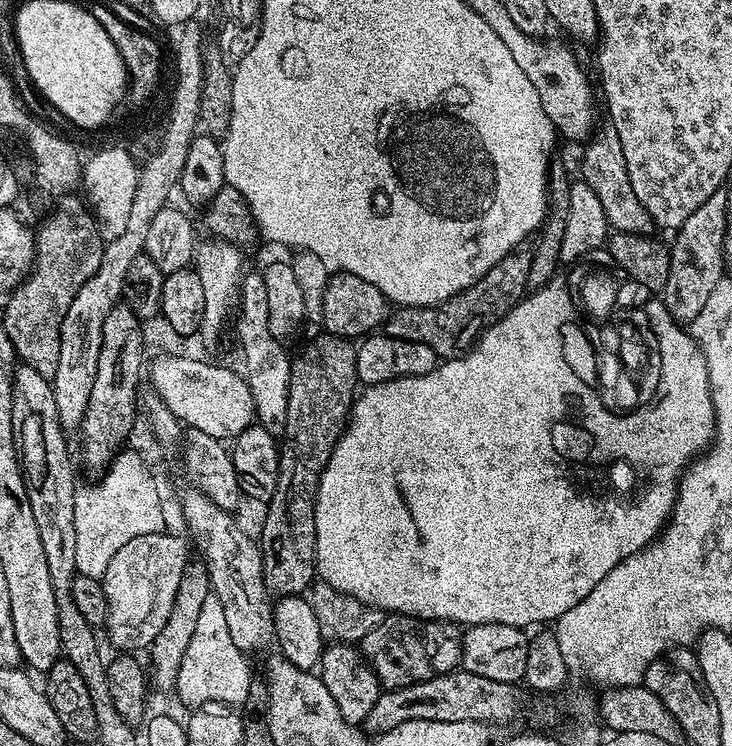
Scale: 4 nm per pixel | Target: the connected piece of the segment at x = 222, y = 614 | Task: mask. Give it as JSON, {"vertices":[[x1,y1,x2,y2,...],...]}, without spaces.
{"vertices":[[209,594,202,606,194,638,190,638,186,658,182,658,175,695,180,695,181,702,192,708,188,710,200,710,205,706,243,705,246,690,250,690,250,682,254,678,254,672,248,669,248,660,249,657,240,652,238,646,234,646,234,638,230,638,230,630,226,626,226,610,222,610,222,602]]}

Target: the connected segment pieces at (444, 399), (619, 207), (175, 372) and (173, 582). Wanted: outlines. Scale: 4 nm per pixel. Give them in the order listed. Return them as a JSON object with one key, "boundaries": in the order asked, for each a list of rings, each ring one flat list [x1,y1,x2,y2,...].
{"boundaries":[[[552,280,540,288,529,291,524,299,517,302,505,316,498,322,491,324,487,330,480,334,480,339,468,349,462,356,445,359,437,363,430,374,421,376,407,376,398,378,390,382,381,384,369,384,355,397,350,413,350,419,347,421,343,436,334,446,334,454,330,454,330,462,326,462,326,470,322,474,322,482,318,486,318,498,316,499,316,509,314,510,314,526,316,527,316,570,319,579,323,583,334,586,334,590,350,594,367,604,375,604,377,608,384,611,385,614,399,614,402,616,417,616,419,620,449,620,451,624,461,626,471,626,474,624,505,624,514,626,521,630,528,630,531,624,540,624,536,626,548,626,560,619,570,606,578,606,618,562,638,554,642,549,647,548,657,536,664,530,665,524,668,523,669,516,672,515,672,508,676,505,676,498,680,486,680,477,684,474,684,469,689,463,701,455,711,445,716,434,716,415,714,414,714,402,712,401,712,391,710,390,710,374,706,368,706,358,702,350,697,346,696,340,692,337,691,331,687,327,681,326,677,320,666,310,663,299,652,298,649,304,643,305,646,318,651,319,651,323,656,327,656,337,663,348,664,368,662,386,659,388,658,402,654,402,654,407,632,415,625,419,617,419,616,415,609,415,604,408,588,408,588,388,576,380,572,384,572,372,564,368,564,360,560,360,560,316,568,316,568,292,560,288,560,284,555,284]],[[610,122,597,127,591,133,590,139,583,145,584,157,580,160,580,172,583,183,598,194,598,202,602,202,602,210,606,210,609,225,617,232,649,235,654,225,650,214,638,202,633,188,630,186,630,174,626,174,626,158,622,155,622,142,618,138,618,130]],[[157,355,155,359,150,364,151,391,166,402,181,425,202,430,202,434,210,434,215,440,231,442,254,422,252,395,239,371,231,372,220,364,210,364,207,359,195,360,178,355]],[[165,530,142,534,142,538,130,538,130,542,110,558,110,566,106,566,106,574,102,577,108,603,106,631,113,646,121,653,136,654,139,648,151,646,154,638,162,634,162,626,166,626,170,610,174,610,174,596,178,594,190,557,189,541,183,535,171,536,170,532]]]}

